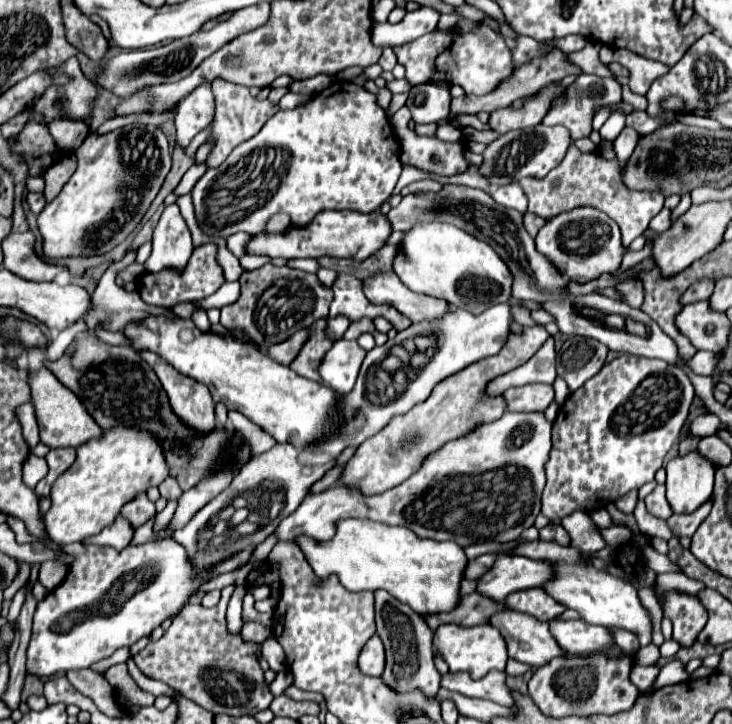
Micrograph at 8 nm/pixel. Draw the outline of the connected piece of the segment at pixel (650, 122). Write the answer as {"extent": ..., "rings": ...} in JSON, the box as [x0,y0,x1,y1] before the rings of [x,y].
{"extent":[626,111,660,135],"rings":[[[632,111],[628,115],[628,119],[626,119],[626,125],[634,127],[640,135],[648,135],[648,133],[652,133],[652,131],[656,131],[660,127],[658,119],[650,119],[644,111]]]}

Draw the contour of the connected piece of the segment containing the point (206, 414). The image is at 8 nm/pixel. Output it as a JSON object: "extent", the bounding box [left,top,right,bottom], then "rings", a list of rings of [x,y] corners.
{"extent":[154,363,216,431],"rings":[[[166,363],[154,365],[154,371],[168,393],[174,413],[186,425],[196,427],[198,431],[210,431],[216,427],[214,399],[206,385],[198,383],[196,379],[188,379]]]}

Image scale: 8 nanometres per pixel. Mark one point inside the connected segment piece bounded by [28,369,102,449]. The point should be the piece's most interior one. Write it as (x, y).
(63, 422)

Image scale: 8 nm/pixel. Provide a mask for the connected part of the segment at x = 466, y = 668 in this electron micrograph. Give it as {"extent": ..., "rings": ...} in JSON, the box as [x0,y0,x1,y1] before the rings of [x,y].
{"extent":[434,623,508,679],"rings":[[[454,623],[440,625],[434,631],[434,653],[444,659],[450,667],[452,673],[470,673],[474,679],[486,675],[488,671],[504,671],[508,653],[506,653],[506,643],[500,635],[500,631],[492,625],[478,625],[478,627],[458,627]]]}

